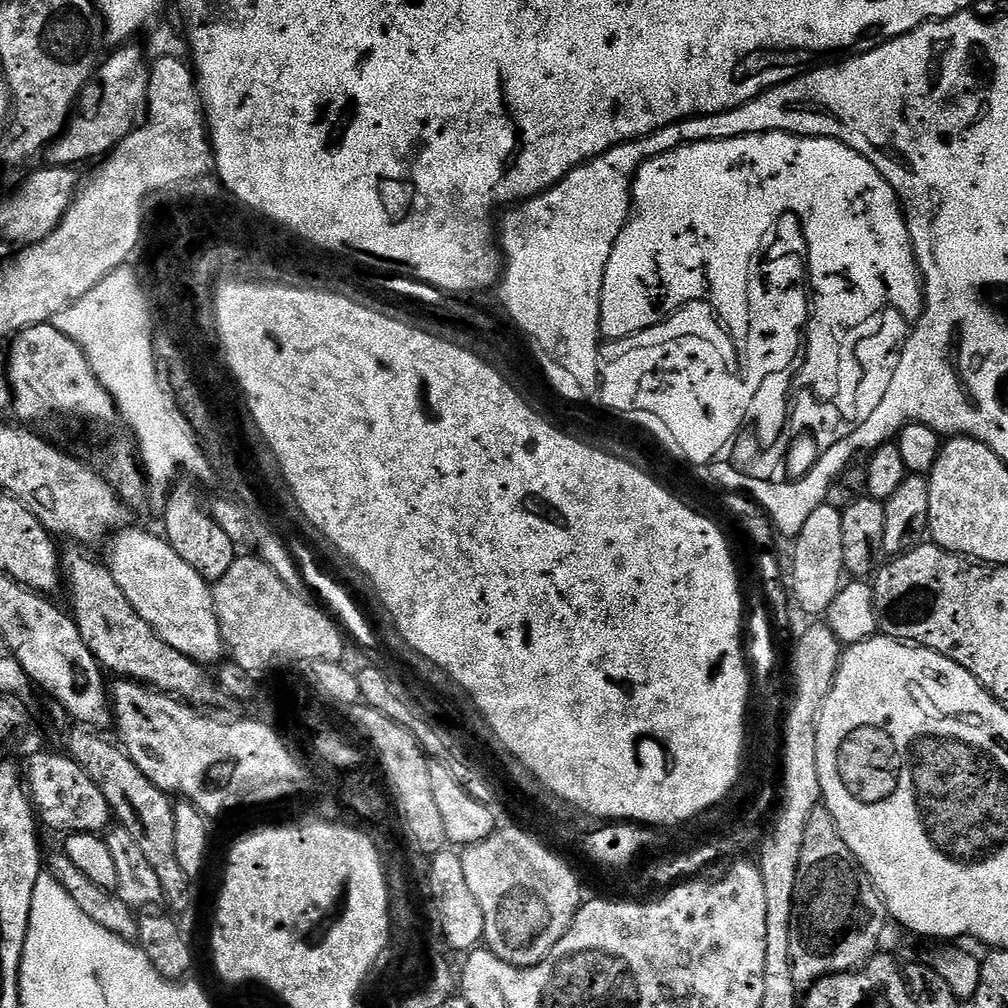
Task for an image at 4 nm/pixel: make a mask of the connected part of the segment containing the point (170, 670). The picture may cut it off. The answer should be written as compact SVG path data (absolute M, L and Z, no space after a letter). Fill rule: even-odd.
M68 546L62 552L62 580L72 599L70 615L75 620L86 642L86 650L94 654L101 669L113 672L113 677L146 684L157 692L167 692L197 710L208 710L211 704L222 700L222 689L215 679L207 676L205 669L186 654L174 650L130 606L126 594L109 574L103 563L96 564L89 549Z

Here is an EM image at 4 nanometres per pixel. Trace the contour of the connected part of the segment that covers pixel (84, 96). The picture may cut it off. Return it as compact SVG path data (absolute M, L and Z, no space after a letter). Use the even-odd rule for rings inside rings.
M129 42L117 47L108 61L101 63L86 86L82 86L80 96L70 119L63 131L46 149L47 163L54 168L81 166L87 160L99 161L107 157L129 136L134 129L144 123L148 115L148 69L149 61L144 61L143 47L135 48Z

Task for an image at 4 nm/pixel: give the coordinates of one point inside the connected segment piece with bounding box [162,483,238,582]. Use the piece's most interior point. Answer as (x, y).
(190, 530)

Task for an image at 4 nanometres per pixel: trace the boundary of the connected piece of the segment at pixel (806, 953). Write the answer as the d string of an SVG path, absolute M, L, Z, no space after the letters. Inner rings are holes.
M818 806L806 822L806 834L802 834L802 852L794 886L790 962L797 989L807 989L824 976L859 968L877 951L876 943L884 932L884 920L886 909L880 891L856 861L842 834L838 834L838 826L827 808Z

